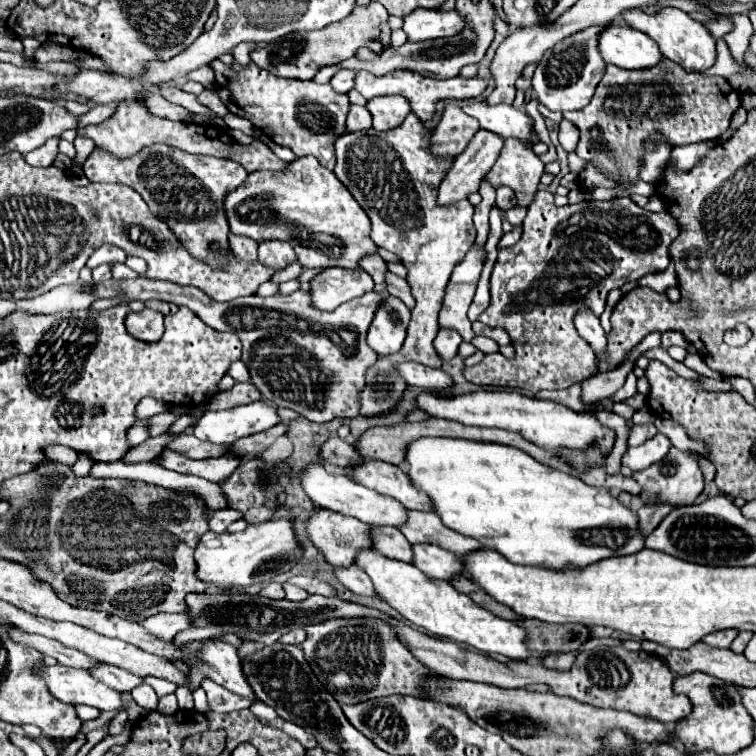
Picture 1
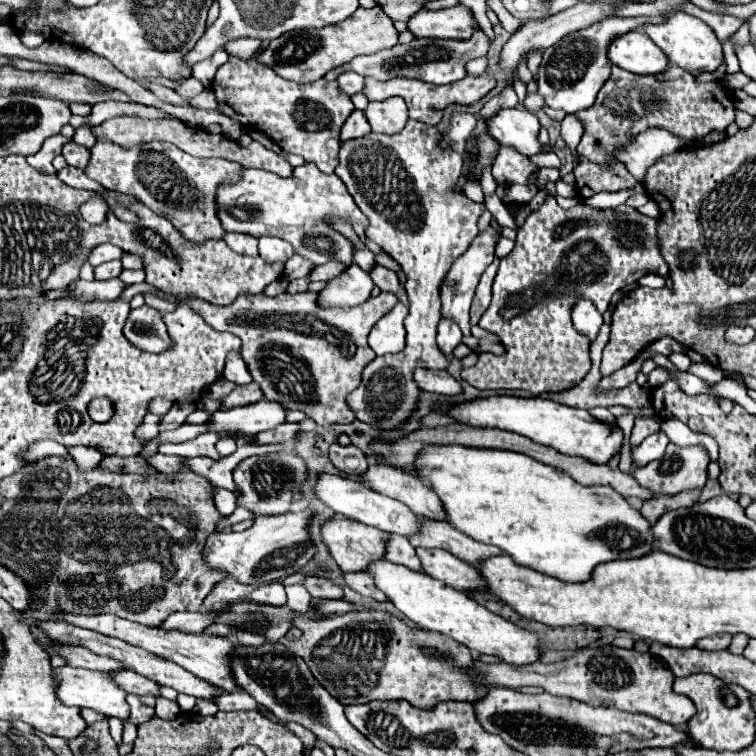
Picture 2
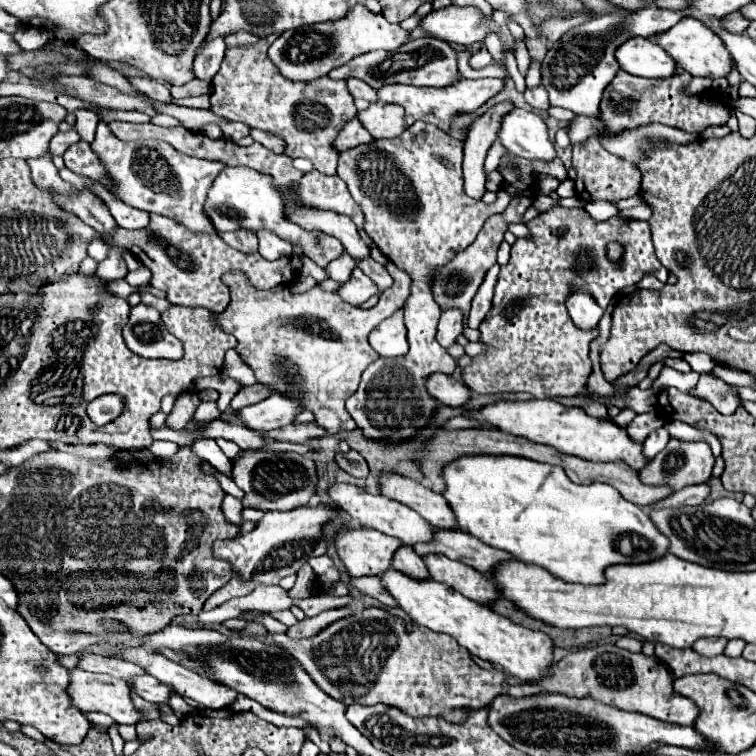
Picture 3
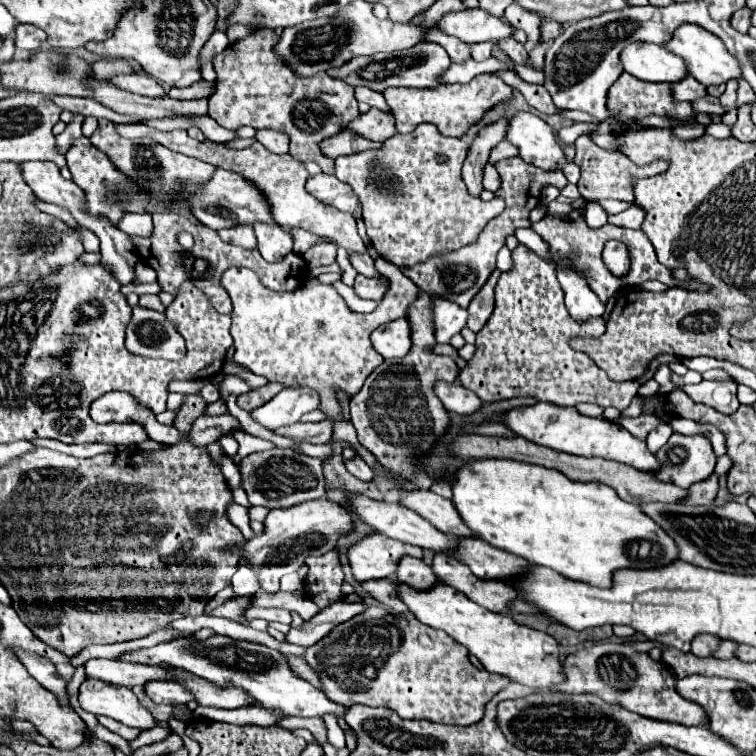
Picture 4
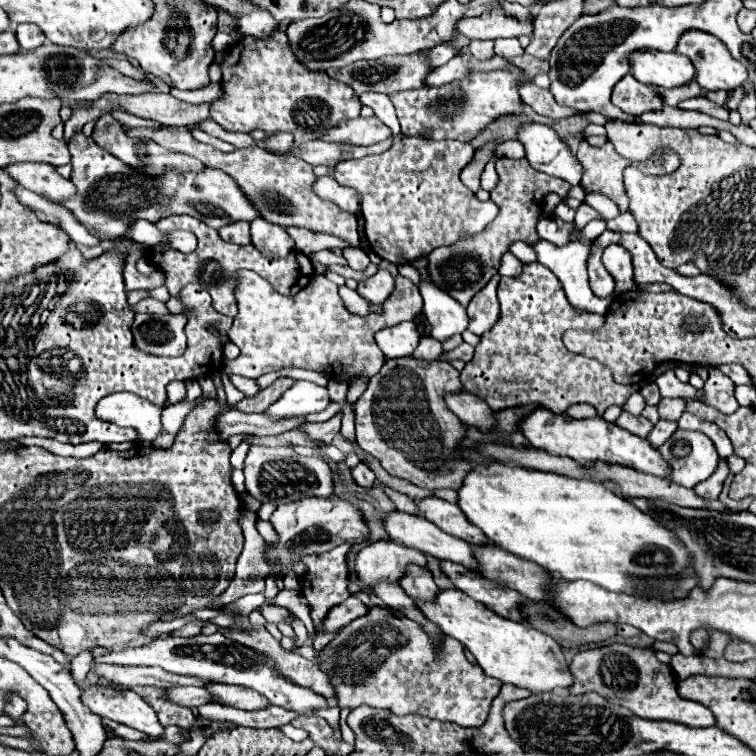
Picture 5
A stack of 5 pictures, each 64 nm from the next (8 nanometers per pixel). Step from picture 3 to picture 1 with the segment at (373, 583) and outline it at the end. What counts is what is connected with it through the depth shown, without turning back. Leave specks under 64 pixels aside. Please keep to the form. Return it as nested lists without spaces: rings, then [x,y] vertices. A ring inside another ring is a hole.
[[[348,566],[348,568],[334,568],[334,576],[354,594],[362,594],[362,596],[374,596],[374,586],[372,580],[368,578],[368,574],[364,570],[360,570],[358,566]]]

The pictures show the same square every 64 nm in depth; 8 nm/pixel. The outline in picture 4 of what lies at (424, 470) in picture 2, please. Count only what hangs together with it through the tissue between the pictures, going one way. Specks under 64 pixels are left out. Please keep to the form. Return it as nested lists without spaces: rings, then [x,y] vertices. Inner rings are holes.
[[[470,460],[464,464],[464,470],[454,472],[452,504],[464,524],[488,544],[504,548],[530,564],[552,568],[568,580],[598,588],[610,588],[612,572],[618,568],[658,568],[678,558],[674,540],[646,516],[640,506],[624,502],[608,484],[572,482],[562,472],[536,464],[520,464],[516,460]],[[642,540],[650,544],[648,554],[638,554]]]

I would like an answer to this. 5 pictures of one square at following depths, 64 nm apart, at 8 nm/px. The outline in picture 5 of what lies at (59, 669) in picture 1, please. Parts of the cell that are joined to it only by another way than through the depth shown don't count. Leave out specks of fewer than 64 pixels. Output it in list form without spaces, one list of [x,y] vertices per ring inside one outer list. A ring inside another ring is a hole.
[[[94,684],[82,690],[82,700],[90,712],[136,728],[148,736],[160,736],[164,732],[156,712],[132,690],[116,690],[112,686]]]

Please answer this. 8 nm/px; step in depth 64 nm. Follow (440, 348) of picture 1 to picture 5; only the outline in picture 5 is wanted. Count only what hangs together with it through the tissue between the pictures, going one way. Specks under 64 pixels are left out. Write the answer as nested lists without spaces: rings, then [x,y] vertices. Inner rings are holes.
[[[424,274],[420,282],[420,292],[424,298],[424,316],[432,326],[432,338],[444,342],[454,334],[460,334],[468,326],[466,308],[462,308],[444,290],[434,286]]]

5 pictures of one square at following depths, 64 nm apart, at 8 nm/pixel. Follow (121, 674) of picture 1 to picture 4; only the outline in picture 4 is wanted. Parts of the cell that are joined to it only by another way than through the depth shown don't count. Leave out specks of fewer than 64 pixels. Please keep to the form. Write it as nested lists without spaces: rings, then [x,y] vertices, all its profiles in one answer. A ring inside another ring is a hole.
[[[148,680],[144,686],[146,696],[156,704],[188,704],[192,700],[192,694],[182,688],[176,682],[164,682],[164,680]]]

